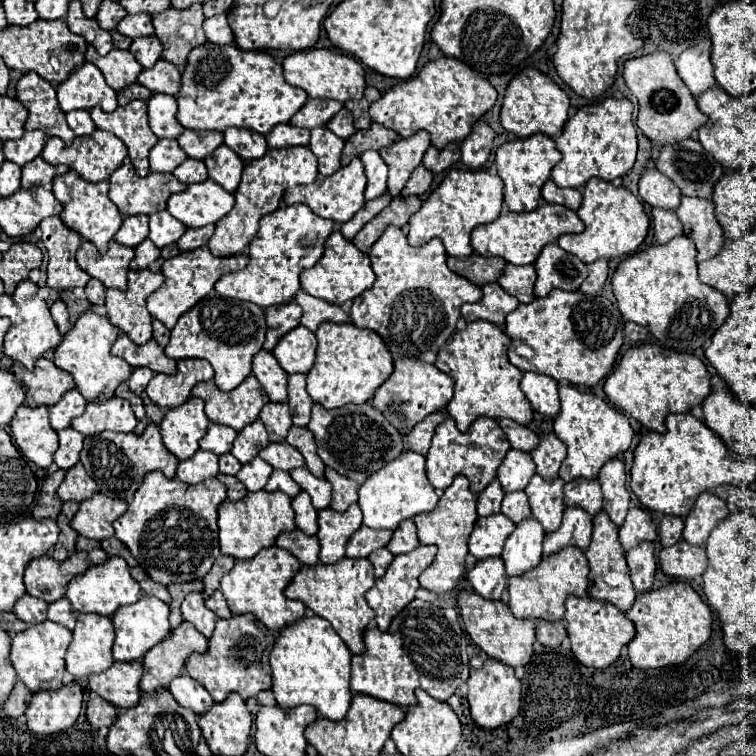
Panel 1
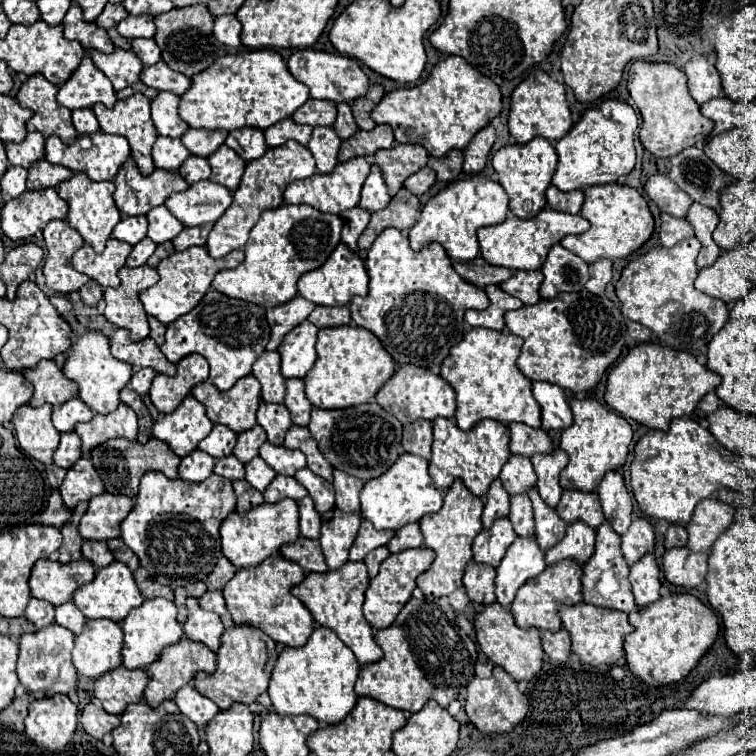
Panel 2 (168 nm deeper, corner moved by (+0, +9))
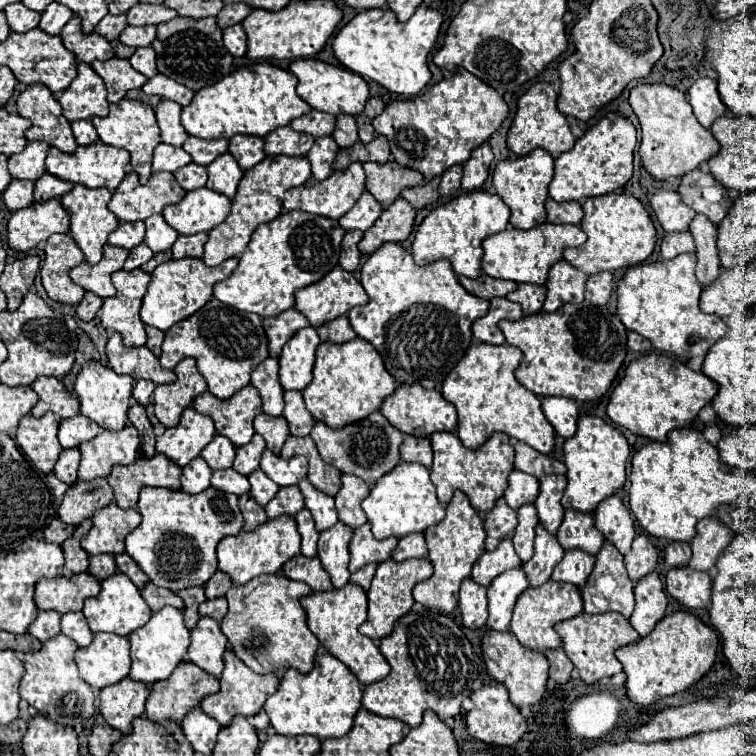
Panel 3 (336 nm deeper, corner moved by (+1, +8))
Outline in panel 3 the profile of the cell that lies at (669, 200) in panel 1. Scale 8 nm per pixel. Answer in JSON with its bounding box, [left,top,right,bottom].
[650,189,696,233]

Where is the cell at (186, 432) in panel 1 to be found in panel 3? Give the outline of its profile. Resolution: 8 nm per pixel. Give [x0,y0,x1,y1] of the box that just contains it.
[156,407,216,467]

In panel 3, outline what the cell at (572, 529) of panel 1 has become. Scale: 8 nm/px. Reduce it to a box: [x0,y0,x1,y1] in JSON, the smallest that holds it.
[552,551,594,589]

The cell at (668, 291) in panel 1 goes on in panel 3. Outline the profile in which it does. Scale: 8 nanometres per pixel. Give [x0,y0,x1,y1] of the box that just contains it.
[618,255,726,361]

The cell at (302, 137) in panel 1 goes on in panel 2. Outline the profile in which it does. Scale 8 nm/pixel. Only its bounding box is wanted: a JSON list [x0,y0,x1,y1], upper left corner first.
[265,118,313,146]

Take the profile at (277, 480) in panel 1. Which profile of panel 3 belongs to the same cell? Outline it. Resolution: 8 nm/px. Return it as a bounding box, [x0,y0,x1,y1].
[264,487,304,519]

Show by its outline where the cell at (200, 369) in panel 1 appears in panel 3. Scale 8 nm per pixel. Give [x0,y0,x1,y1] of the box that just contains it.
[154,359,208,427]

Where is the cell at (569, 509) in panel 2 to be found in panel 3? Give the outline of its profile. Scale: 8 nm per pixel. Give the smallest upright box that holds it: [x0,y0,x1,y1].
[556,509,604,555]

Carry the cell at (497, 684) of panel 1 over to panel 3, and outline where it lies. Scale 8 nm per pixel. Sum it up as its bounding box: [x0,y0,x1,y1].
[466,683,526,747]

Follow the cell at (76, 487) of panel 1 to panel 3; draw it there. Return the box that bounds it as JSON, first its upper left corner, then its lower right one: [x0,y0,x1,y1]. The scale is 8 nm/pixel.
[58,479,114,527]

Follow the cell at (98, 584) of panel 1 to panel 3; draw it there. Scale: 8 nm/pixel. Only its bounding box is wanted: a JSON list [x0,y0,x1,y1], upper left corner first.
[84,573,152,637]

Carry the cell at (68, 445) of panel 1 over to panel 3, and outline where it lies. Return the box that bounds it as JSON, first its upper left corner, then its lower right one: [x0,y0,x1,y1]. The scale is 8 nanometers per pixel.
[54,449,80,487]

